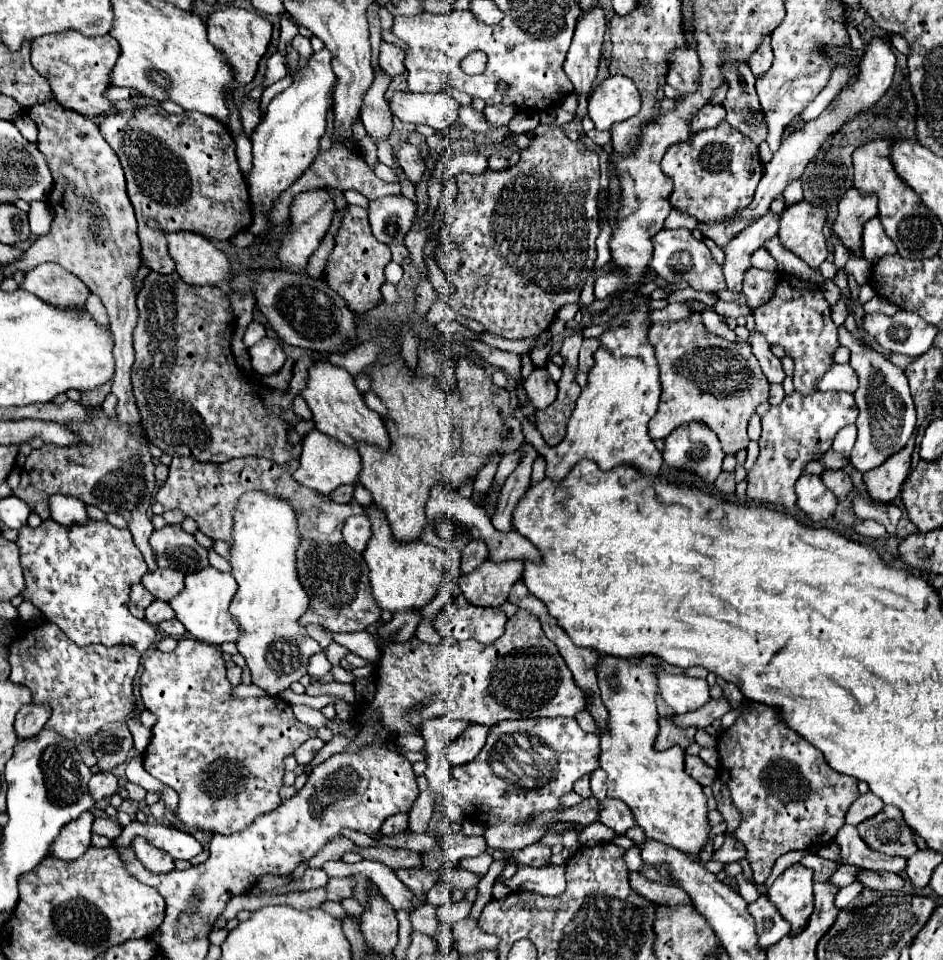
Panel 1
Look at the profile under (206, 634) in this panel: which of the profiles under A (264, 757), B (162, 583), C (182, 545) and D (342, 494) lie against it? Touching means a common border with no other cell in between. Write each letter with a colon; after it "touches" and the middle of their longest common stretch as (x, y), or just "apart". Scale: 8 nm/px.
A: touches (202, 641)
B: touches (180, 591)
C: touches (197, 570)
D: apart

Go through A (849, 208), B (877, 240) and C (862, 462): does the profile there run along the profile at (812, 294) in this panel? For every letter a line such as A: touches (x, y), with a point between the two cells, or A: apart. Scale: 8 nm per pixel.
A: apart
B: apart
C: touches (837, 336)

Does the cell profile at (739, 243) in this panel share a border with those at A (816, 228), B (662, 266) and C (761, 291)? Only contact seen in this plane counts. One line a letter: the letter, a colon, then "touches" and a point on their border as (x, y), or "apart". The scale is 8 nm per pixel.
A: touches (778, 225)
B: touches (724, 276)
C: touches (744, 277)

